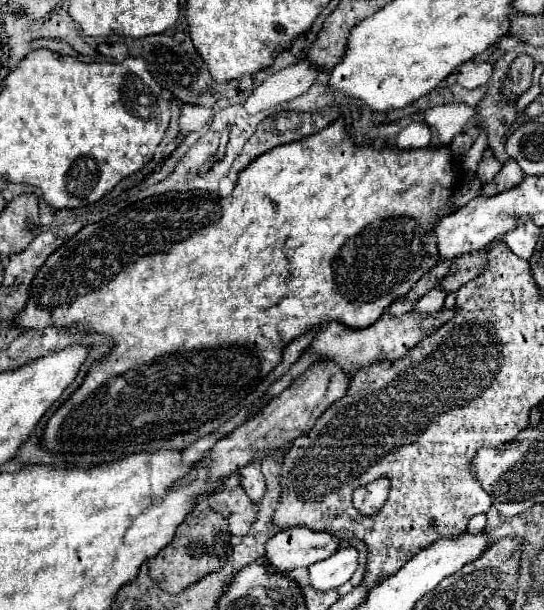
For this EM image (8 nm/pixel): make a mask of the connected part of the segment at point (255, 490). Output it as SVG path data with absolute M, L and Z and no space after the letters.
M251 463L245 469L241 469L239 473L241 473L241 485L243 485L245 493L249 495L249 499L253 503L257 503L265 493L265 481L263 481L261 469L257 467L257 463Z

